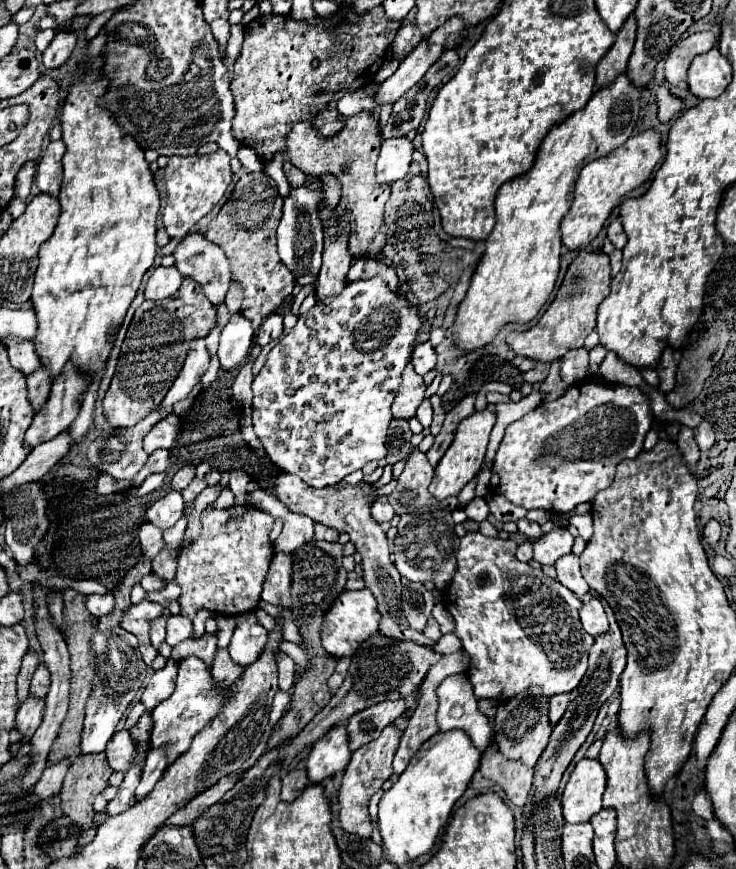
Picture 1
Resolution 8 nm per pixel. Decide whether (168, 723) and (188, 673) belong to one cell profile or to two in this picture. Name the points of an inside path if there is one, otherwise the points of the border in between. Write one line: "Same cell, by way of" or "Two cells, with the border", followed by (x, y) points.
Same cell, by way of (178, 698)

